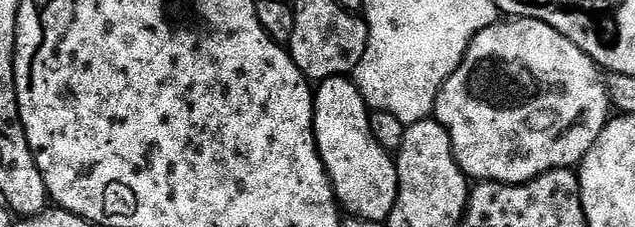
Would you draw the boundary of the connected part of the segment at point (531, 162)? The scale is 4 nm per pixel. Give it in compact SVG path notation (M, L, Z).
M488 57L488 61L478 63L476 67L459 66L444 80L444 86L436 97L434 117L448 133L460 170L469 178L501 181L504 185L523 185L549 169L572 167L583 161L610 120L610 113L600 115L600 107L582 107L582 111L570 119L564 117L566 109L570 107L548 107L534 99L532 89L516 61Z

